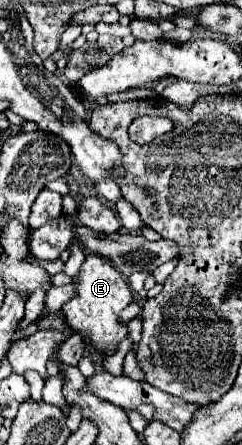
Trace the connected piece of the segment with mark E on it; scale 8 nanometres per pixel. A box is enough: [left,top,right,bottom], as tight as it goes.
[63,255,133,357]

